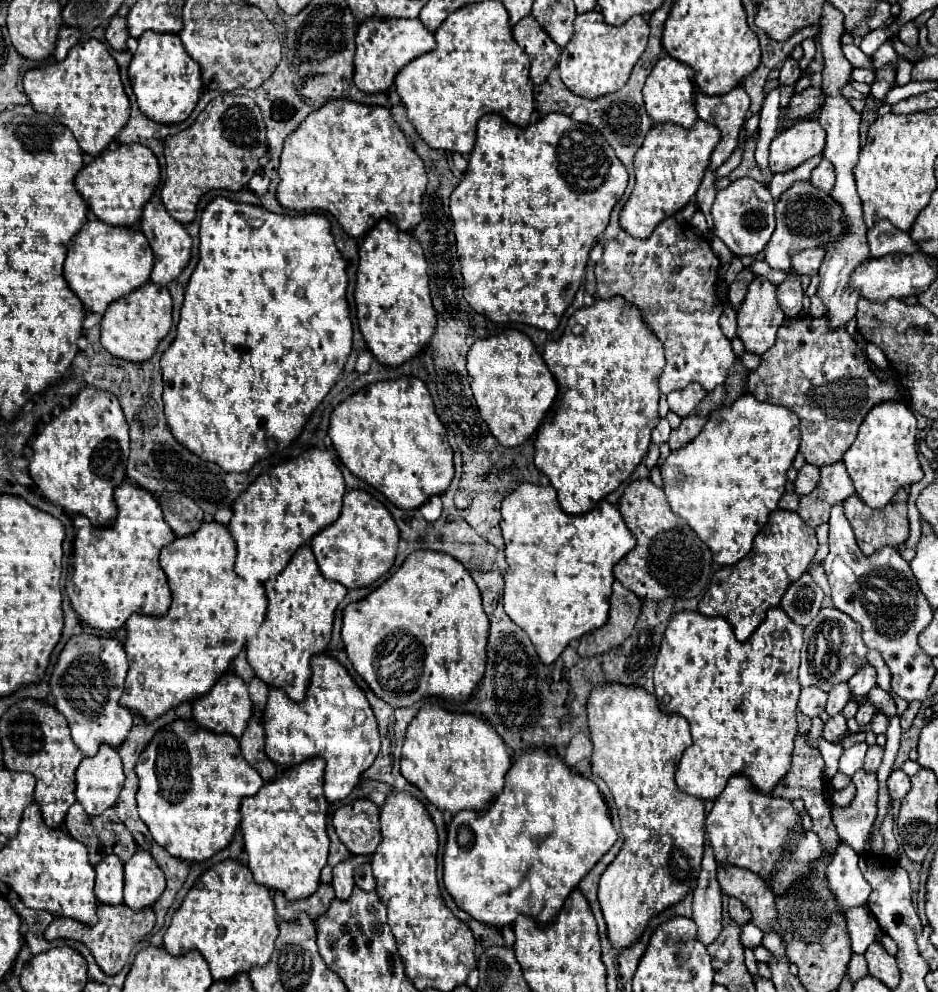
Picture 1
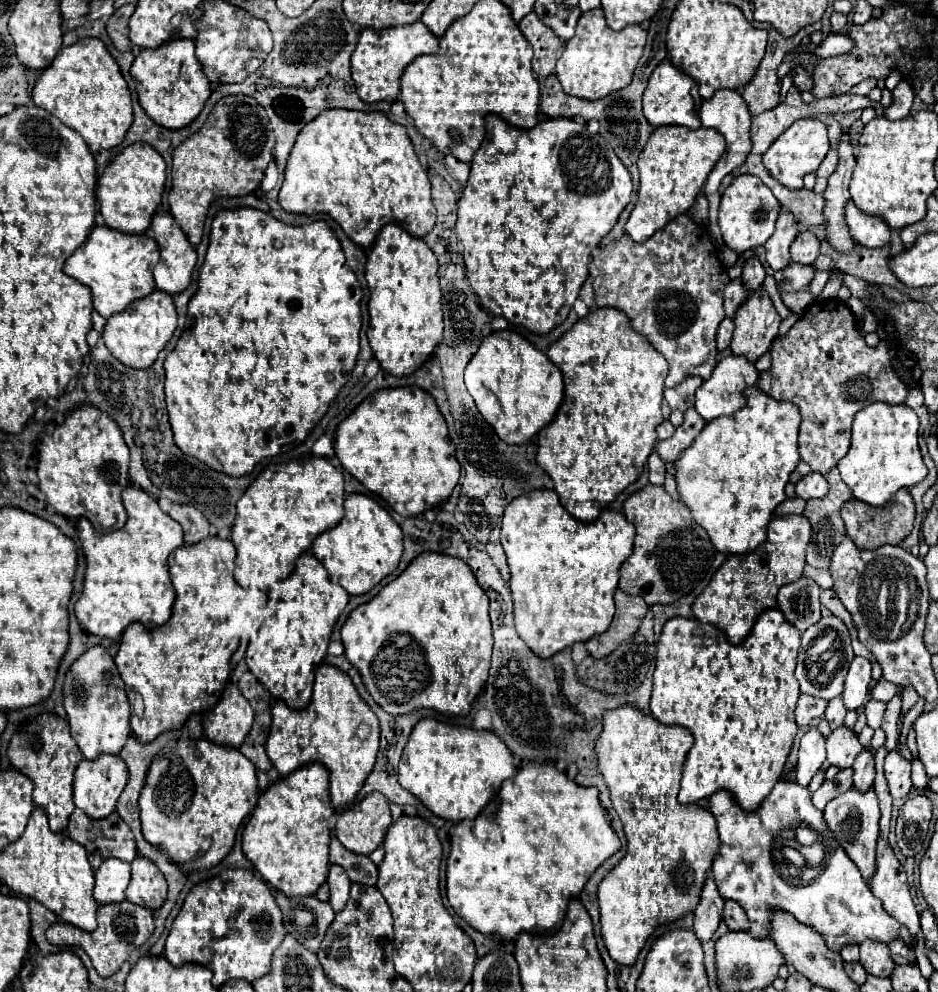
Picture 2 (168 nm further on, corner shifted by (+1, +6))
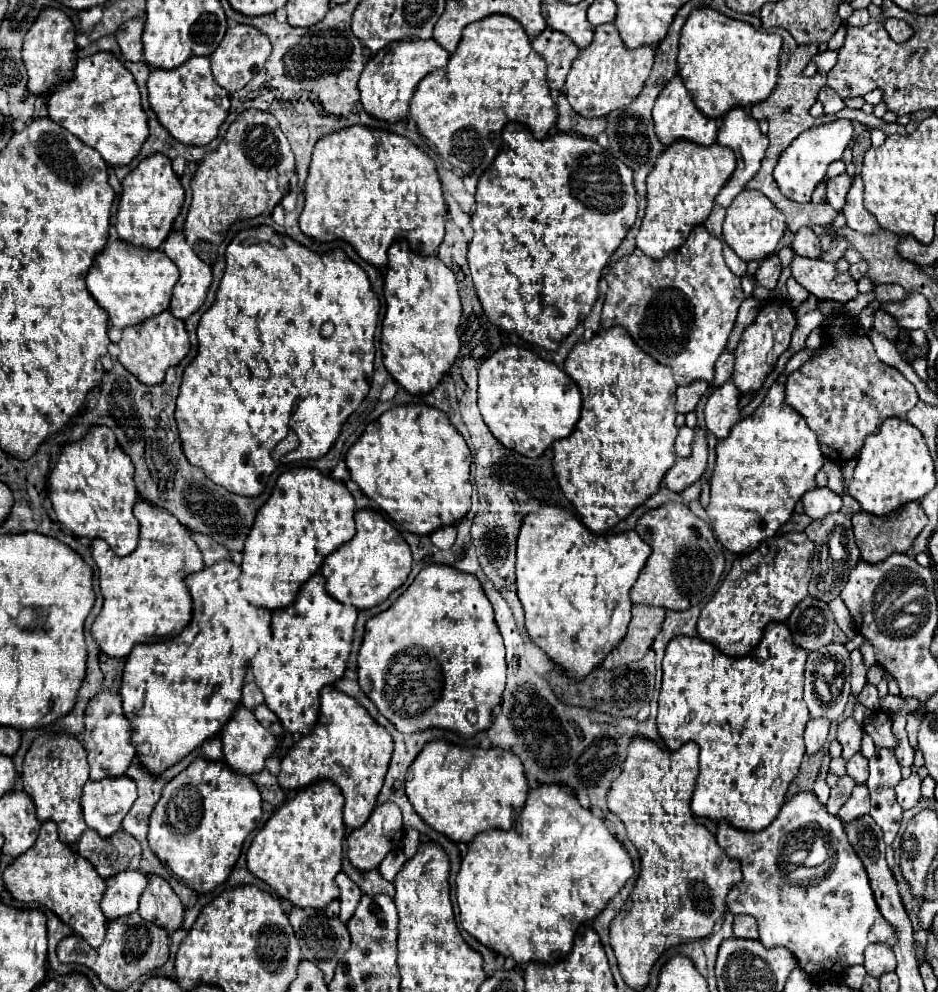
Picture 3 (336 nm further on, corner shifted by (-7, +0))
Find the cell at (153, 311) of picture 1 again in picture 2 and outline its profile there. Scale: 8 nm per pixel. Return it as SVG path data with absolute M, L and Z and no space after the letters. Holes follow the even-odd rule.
M153 291L151 295L133 301L123 313L107 319L103 329L103 341L107 349L127 367L147 369L157 359L159 351L169 343L177 329L177 313L171 295L163 291Z

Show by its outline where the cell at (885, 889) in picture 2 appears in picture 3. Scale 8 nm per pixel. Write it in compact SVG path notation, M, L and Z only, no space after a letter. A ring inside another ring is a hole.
M875 749L869 759L869 791L871 791L871 817L883 829L887 845L893 843L903 809L895 801L895 785L901 781L901 765L891 749Z

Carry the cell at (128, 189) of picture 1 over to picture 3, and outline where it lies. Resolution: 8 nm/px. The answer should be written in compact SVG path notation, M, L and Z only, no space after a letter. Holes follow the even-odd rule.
M155 153L147 159L143 159L121 183L121 197L119 197L119 209L117 209L117 233L119 239L145 249L159 249L159 245L165 241L167 233L171 231L171 225L175 217L181 211L183 205L183 187L179 183L179 177L171 169L171 159Z

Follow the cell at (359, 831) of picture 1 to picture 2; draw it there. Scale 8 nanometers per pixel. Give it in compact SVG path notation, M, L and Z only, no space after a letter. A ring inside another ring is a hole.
M369 793L361 803L339 815L335 835L345 849L357 855L369 855L383 843L389 825L389 799L379 793Z

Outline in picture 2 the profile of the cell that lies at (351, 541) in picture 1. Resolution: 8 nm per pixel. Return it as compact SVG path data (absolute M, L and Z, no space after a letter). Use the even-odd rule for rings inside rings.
M353 493L345 499L345 517L339 527L319 535L311 551L327 569L331 583L345 587L349 595L363 595L397 569L403 553L403 535L393 517L375 499Z

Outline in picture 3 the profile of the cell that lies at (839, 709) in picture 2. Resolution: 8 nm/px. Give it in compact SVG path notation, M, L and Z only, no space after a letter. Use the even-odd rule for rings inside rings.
M847 717L837 727L837 741L843 745L843 759L849 759L861 749L861 733L863 729L855 723L853 717Z

